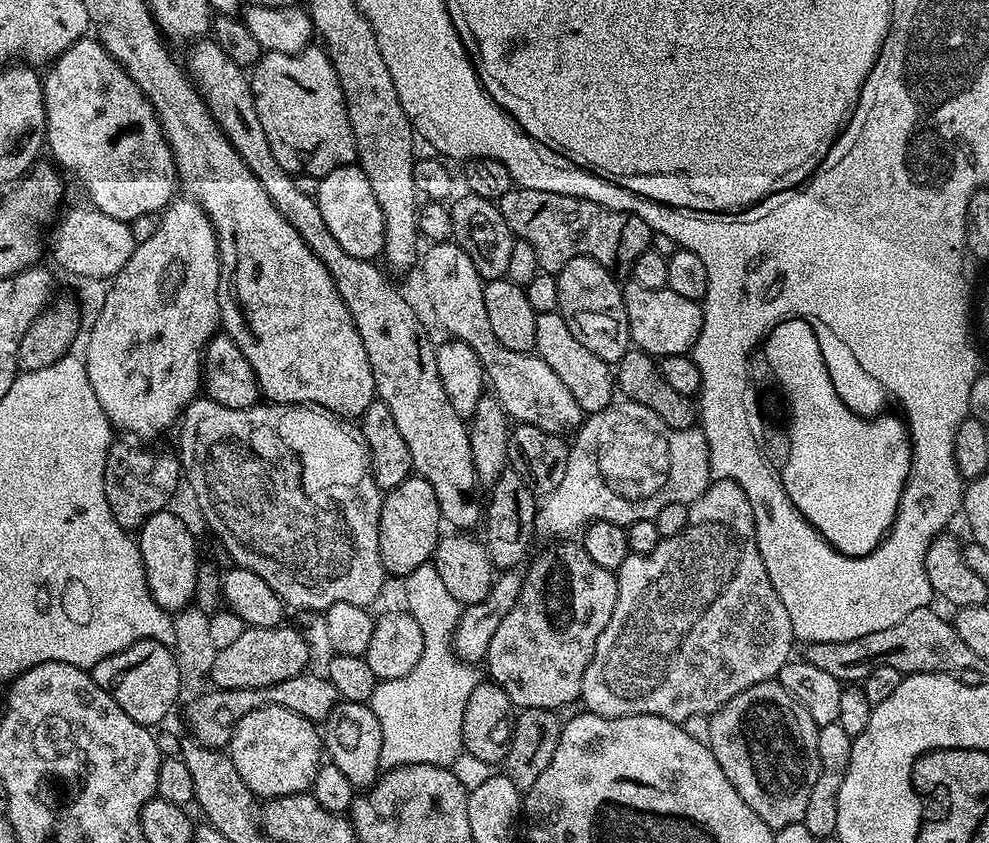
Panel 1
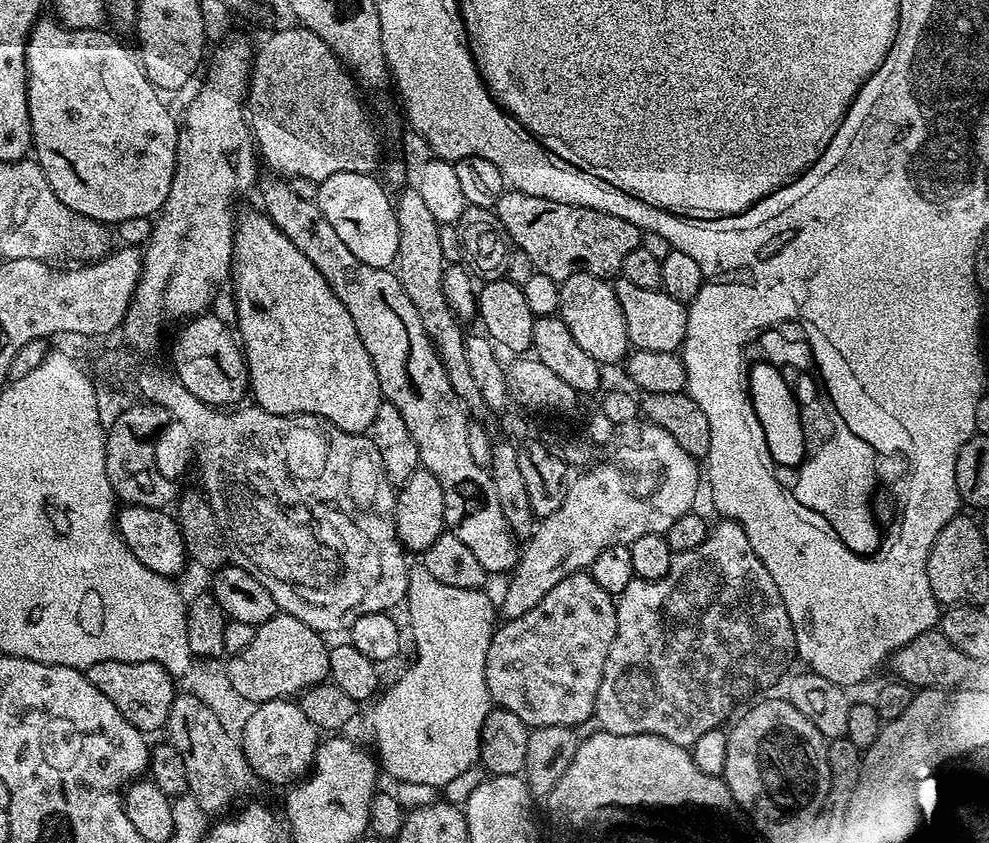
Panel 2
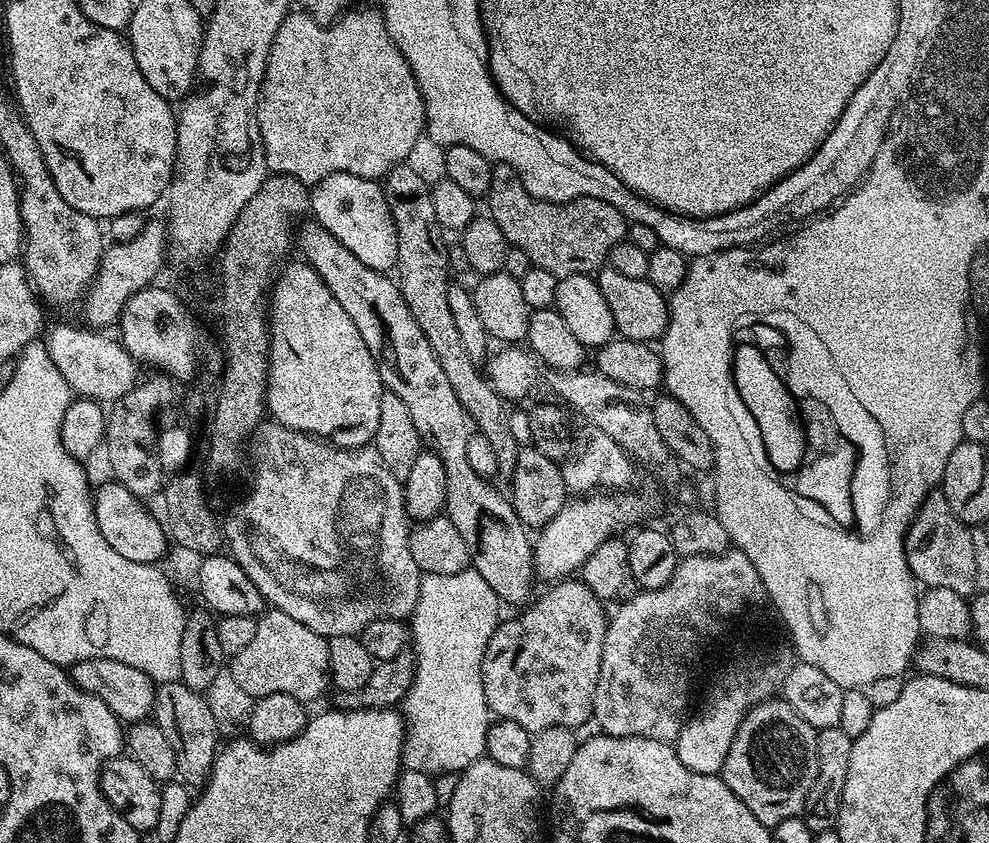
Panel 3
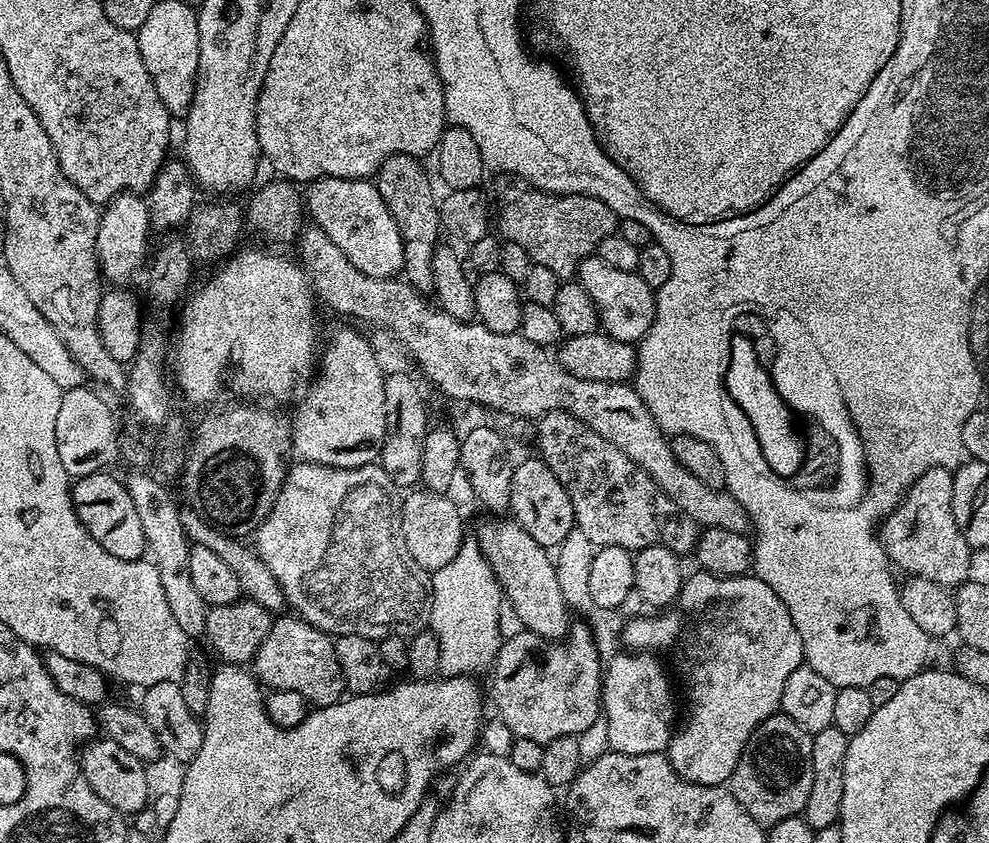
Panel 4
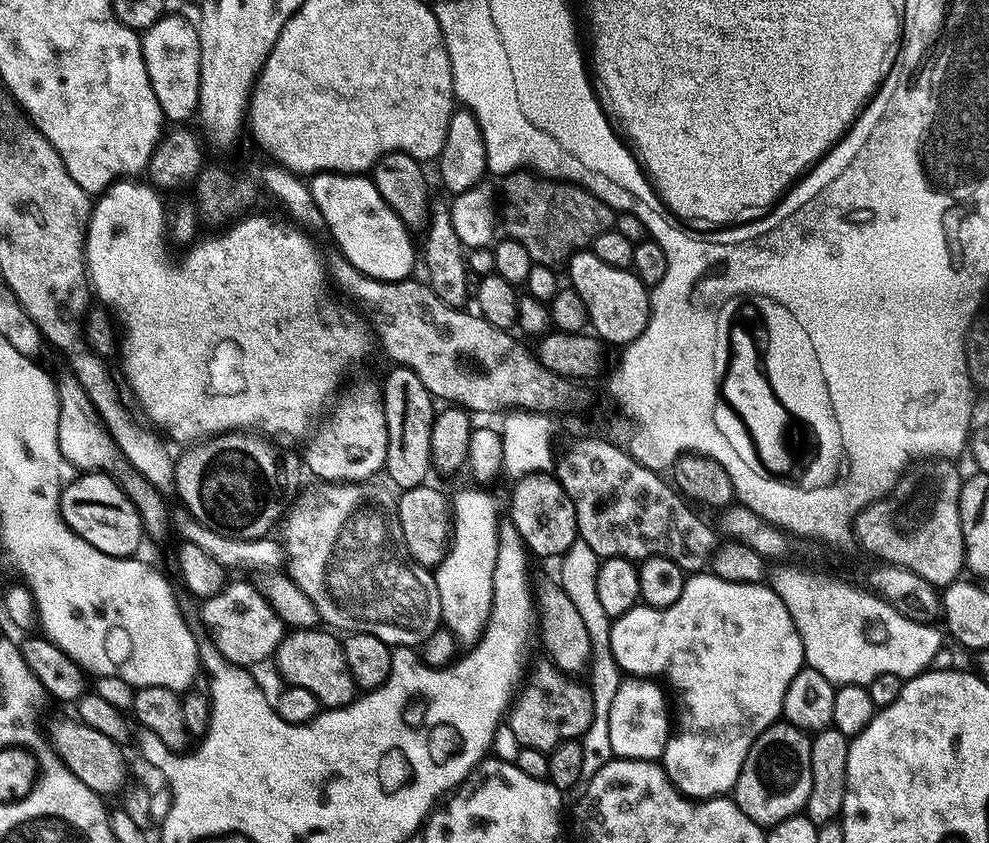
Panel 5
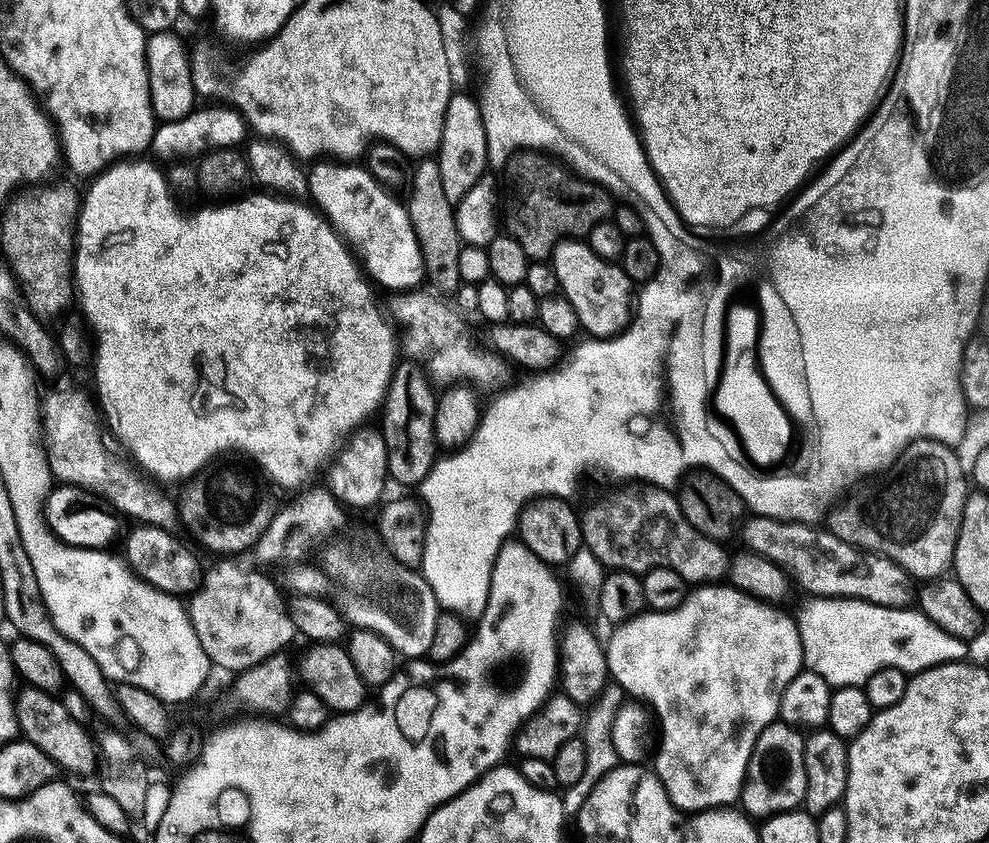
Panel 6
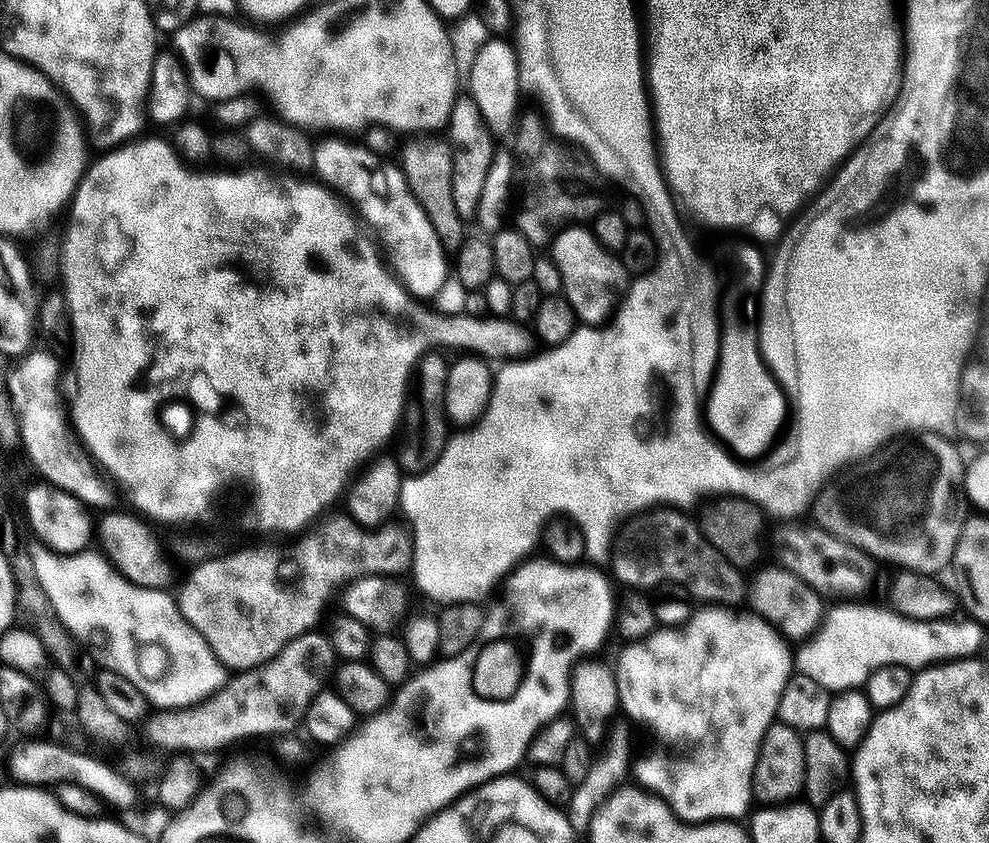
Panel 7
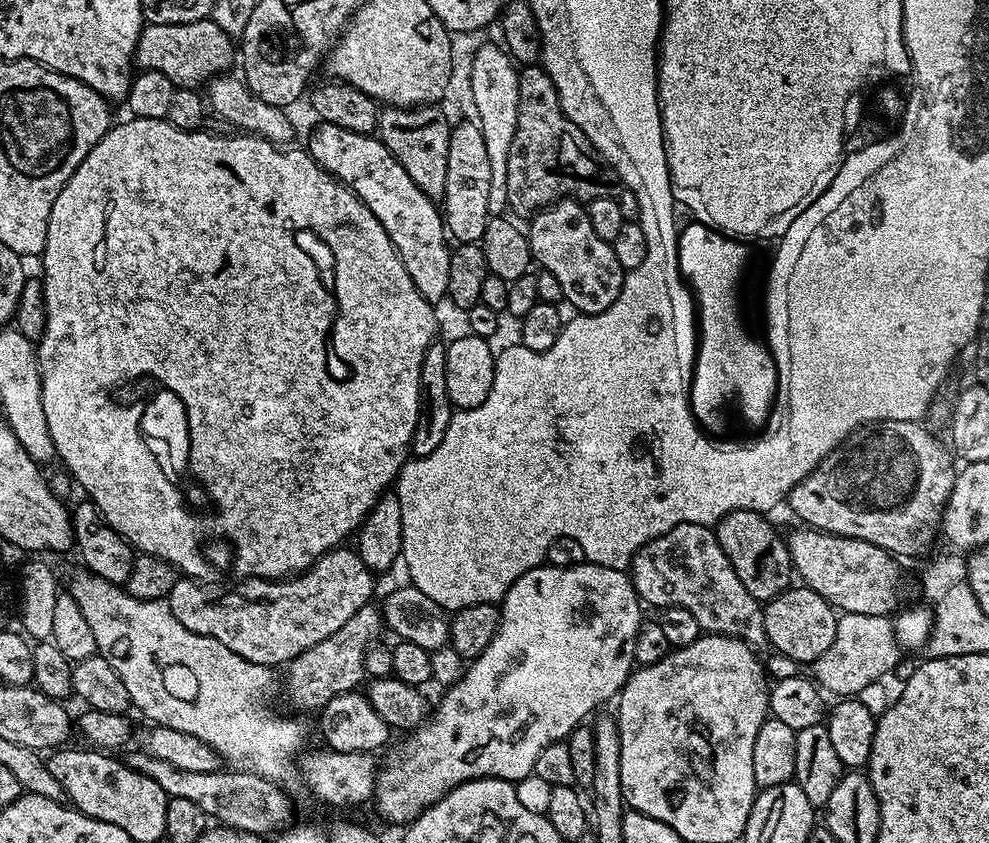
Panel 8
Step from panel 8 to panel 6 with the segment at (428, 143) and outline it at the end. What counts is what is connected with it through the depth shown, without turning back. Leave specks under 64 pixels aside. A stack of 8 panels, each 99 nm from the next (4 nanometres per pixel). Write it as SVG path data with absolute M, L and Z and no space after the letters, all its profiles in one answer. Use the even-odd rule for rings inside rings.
M420 158L415 161L415 164L416 169L412 172L412 185L408 188L406 207L410 222L414 226L414 234L422 250L426 280L429 285L433 284L431 285L433 289L441 288L444 292L452 292L462 284L458 274L458 254L462 241L455 222L456 209L450 202L450 198L446 198L439 159Z

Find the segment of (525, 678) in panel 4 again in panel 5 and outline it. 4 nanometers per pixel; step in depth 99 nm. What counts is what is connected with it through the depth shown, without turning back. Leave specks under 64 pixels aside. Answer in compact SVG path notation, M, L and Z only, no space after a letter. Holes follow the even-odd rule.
M555 666L547 667L531 669L526 683L507 713L506 728L512 731L520 748L533 748L539 752L550 753L562 742L584 735L592 717L592 694L571 675L561 672Z

